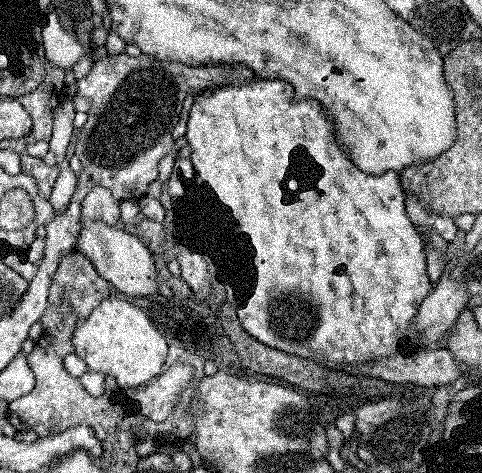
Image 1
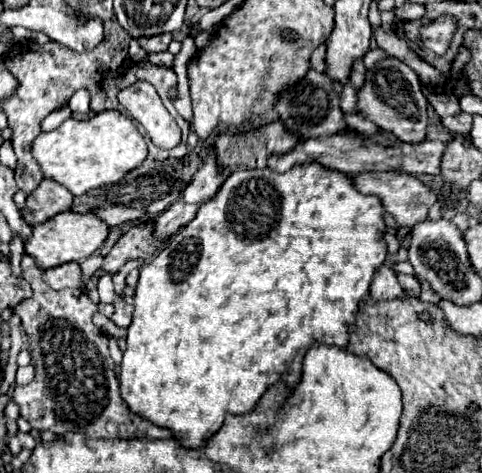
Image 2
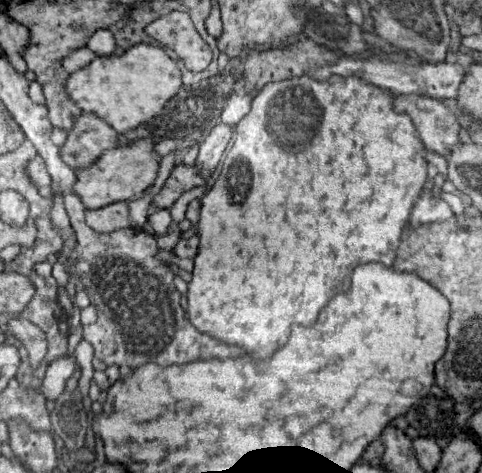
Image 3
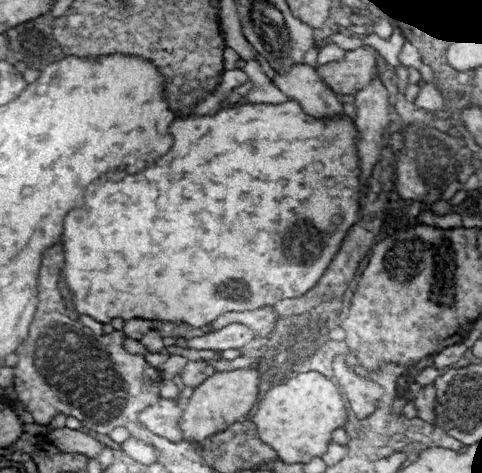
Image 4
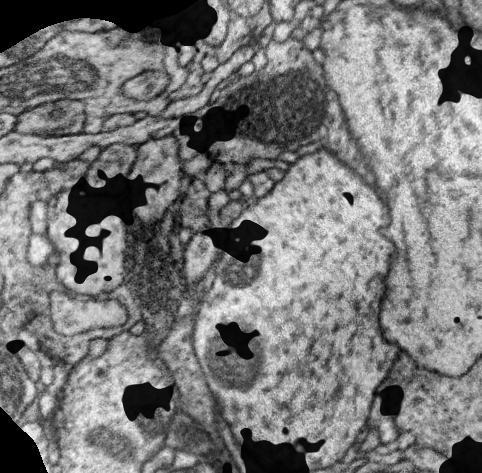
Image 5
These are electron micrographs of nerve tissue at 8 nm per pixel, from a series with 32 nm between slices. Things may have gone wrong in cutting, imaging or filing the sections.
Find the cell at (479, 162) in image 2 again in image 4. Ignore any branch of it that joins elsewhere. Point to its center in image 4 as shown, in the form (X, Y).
(349, 75)

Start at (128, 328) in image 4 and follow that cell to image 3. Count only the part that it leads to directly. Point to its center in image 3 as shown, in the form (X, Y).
(186, 248)

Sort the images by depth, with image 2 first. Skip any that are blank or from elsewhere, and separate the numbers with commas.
2, 3, 5, 1, 4

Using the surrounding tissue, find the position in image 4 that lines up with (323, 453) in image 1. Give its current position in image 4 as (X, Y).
(438, 233)

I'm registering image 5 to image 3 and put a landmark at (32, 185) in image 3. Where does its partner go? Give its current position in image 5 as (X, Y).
(130, 110)

